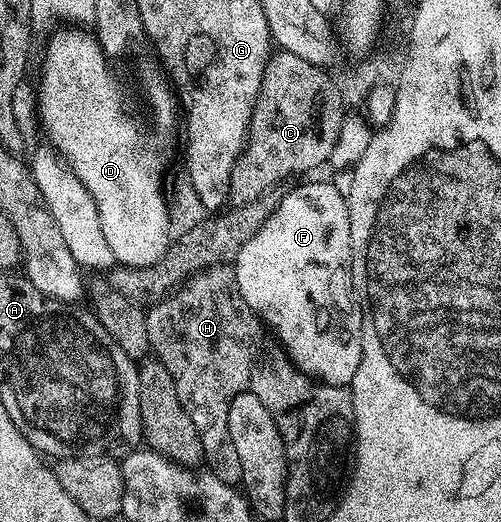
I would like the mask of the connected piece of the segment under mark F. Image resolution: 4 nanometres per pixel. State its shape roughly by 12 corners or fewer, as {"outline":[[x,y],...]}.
{"outline":[[287,188],[236,254],[299,371],[362,361],[348,200]]}

